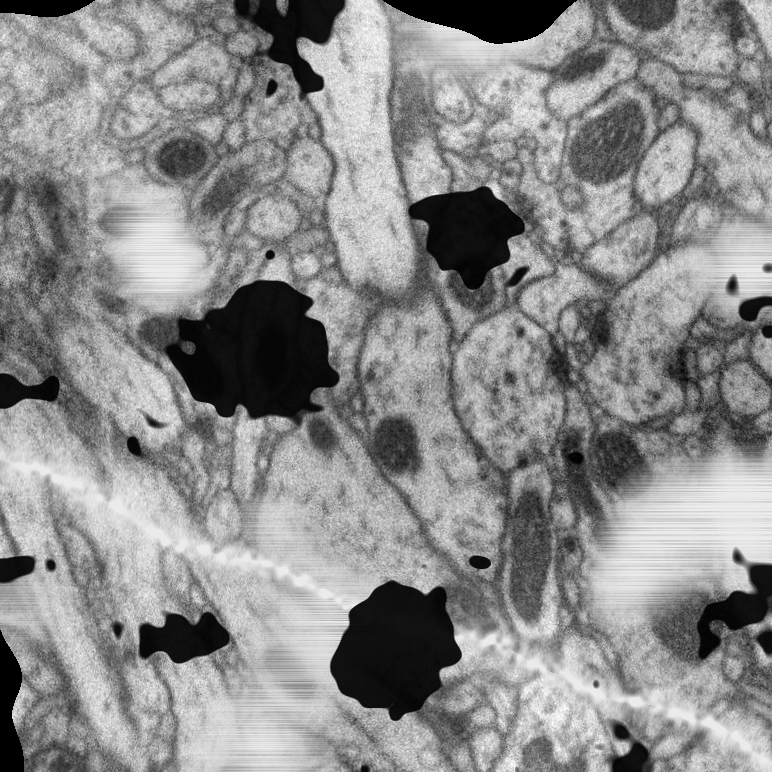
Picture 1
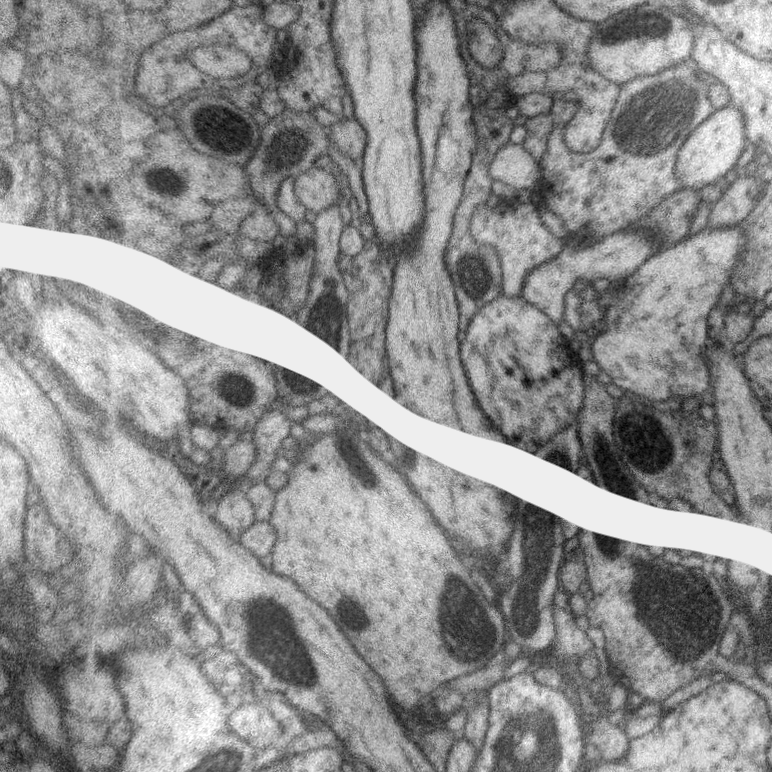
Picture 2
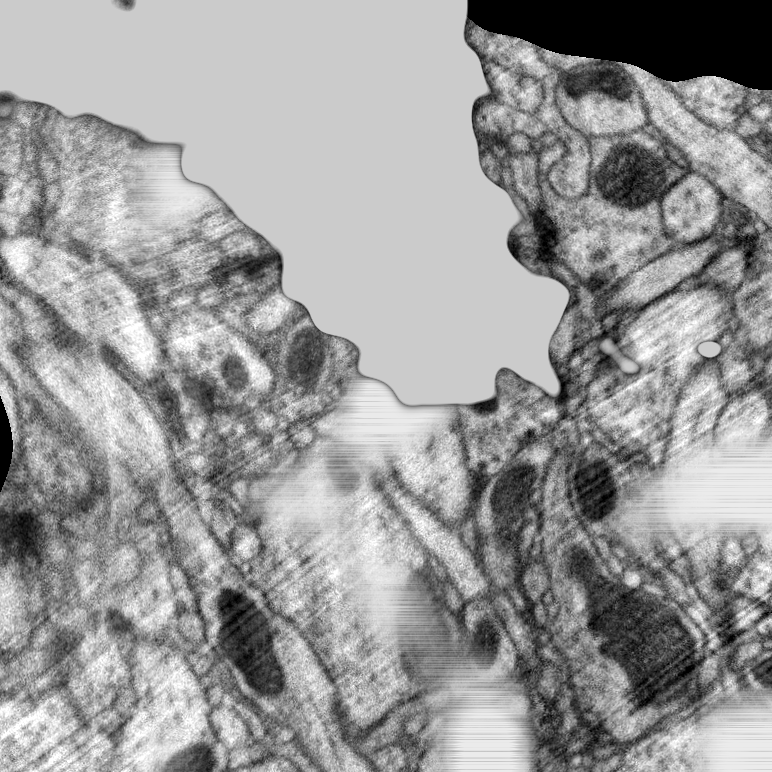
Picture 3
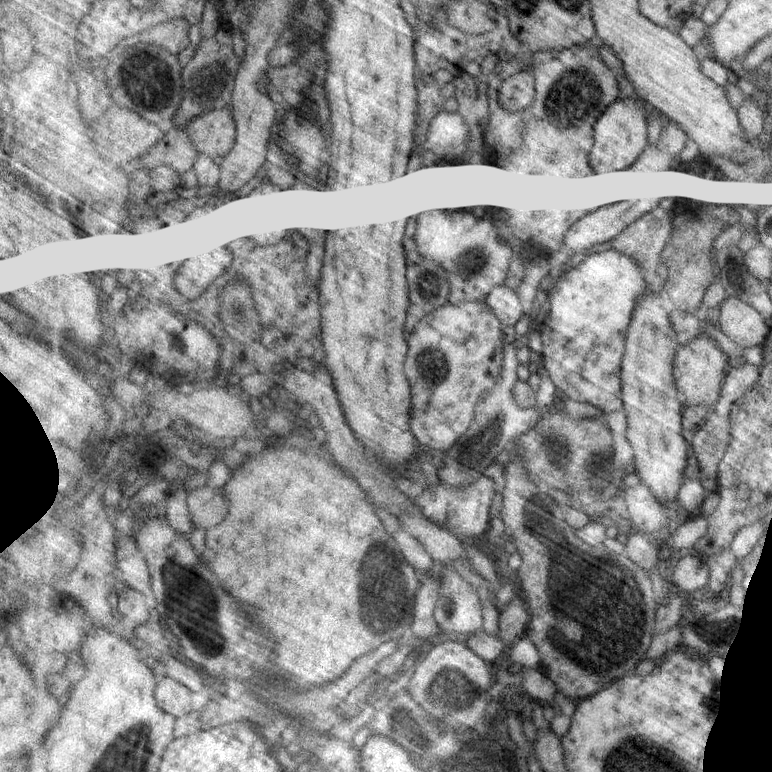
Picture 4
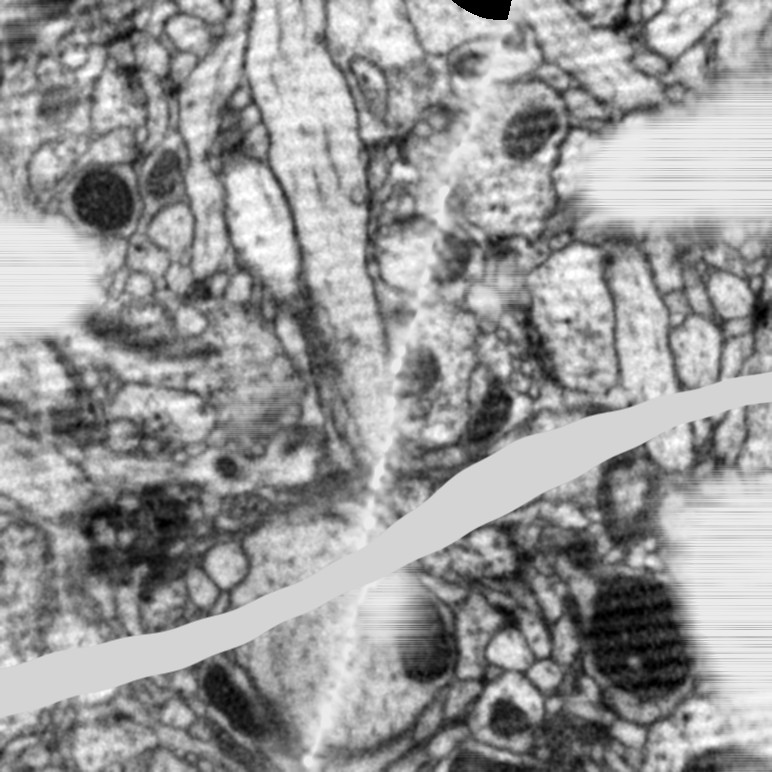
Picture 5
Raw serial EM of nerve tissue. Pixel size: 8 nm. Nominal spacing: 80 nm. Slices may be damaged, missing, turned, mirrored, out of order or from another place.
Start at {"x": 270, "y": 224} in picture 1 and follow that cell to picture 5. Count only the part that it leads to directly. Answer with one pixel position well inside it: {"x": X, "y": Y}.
{"x": 175, "y": 229}

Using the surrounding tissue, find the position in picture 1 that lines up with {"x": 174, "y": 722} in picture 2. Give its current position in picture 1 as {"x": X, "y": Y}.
{"x": 205, "y": 725}

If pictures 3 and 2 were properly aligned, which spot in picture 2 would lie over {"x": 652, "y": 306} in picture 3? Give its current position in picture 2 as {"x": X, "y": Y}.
{"x": 642, "y": 267}

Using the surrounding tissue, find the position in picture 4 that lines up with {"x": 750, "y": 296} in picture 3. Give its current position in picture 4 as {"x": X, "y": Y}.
{"x": 675, "y": 249}

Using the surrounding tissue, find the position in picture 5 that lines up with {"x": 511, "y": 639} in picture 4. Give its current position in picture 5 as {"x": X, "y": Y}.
{"x": 564, "y": 671}

